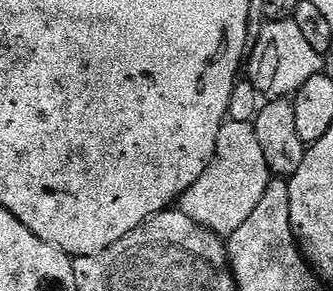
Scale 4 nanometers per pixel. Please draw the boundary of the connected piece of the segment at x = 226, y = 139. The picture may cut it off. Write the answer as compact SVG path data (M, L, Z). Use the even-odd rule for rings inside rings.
M226 121L221 127L211 164L207 164L203 176L199 176L199 180L195 180L179 200L179 209L191 216L191 220L222 236L235 233L246 222L271 183L271 171L259 144L256 125L252 121L233 121Z

